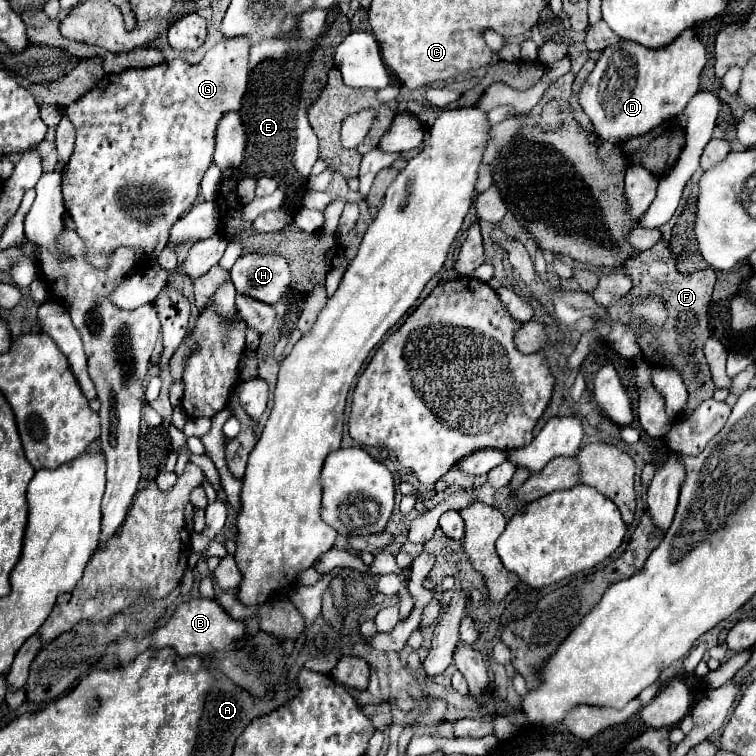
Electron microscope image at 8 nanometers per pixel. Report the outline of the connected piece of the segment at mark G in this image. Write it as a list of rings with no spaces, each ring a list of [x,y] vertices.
[[[222,39],[216,47],[212,47],[204,55],[204,59],[198,65],[190,65],[184,59],[172,59],[172,61],[164,61],[164,63],[144,67],[144,69],[126,69],[122,73],[116,73],[116,75],[106,75],[100,83],[96,83],[96,87],[92,87],[92,91],[88,91],[88,95],[82,95],[76,103],[72,103],[72,107],[68,107],[64,111],[64,115],[72,121],[74,129],[76,129],[74,153],[72,153],[70,161],[66,163],[64,171],[62,171],[64,205],[66,205],[68,215],[76,223],[76,233],[88,245],[88,261],[94,267],[104,267],[108,263],[112,251],[116,247],[122,247],[122,245],[124,247],[136,247],[136,249],[144,251],[144,255],[148,255],[150,259],[158,259],[160,251],[168,245],[172,225],[194,205],[194,201],[198,197],[200,181],[202,181],[204,173],[208,171],[208,167],[212,165],[214,137],[216,137],[218,121],[228,111],[238,111],[240,105],[242,105],[242,97],[244,97],[246,87],[248,87],[248,49],[250,49],[248,39]]]

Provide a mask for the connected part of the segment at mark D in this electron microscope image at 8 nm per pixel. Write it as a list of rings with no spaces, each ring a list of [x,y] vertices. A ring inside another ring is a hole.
[[[692,29],[684,31],[676,43],[664,49],[646,49],[634,41],[606,47],[578,93],[598,141],[618,147],[632,137],[646,135],[668,117],[682,113],[700,89],[704,65],[706,49]]]

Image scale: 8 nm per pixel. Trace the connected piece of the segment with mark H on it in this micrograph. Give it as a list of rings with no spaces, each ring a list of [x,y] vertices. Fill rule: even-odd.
[[[246,253],[232,267],[232,283],[236,291],[272,305],[290,289],[290,269],[280,255]]]

